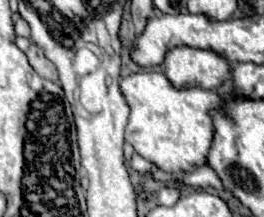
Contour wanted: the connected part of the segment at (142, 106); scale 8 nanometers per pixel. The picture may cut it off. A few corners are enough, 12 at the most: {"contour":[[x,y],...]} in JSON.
{"contour":[[161,72],[131,74],[125,140],[169,174],[207,166],[211,108]]}

